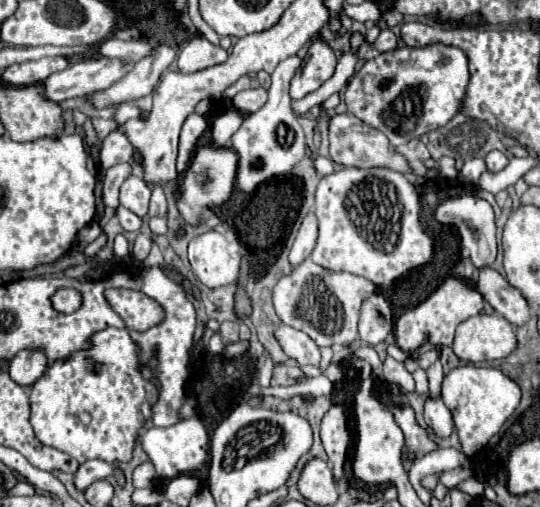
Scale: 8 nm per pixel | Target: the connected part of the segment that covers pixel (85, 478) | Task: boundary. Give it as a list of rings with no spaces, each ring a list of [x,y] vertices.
[[[92,459],[92,461],[86,461],[86,463],[82,463],[82,465],[78,467],[78,471],[74,473],[74,485],[76,485],[76,489],[86,491],[88,485],[92,485],[92,483],[98,481],[98,479],[110,477],[110,475],[114,475],[116,481],[118,481],[120,485],[124,485],[124,477],[122,477],[120,471],[114,469],[114,465],[104,463],[104,461],[100,461],[100,459]]]

